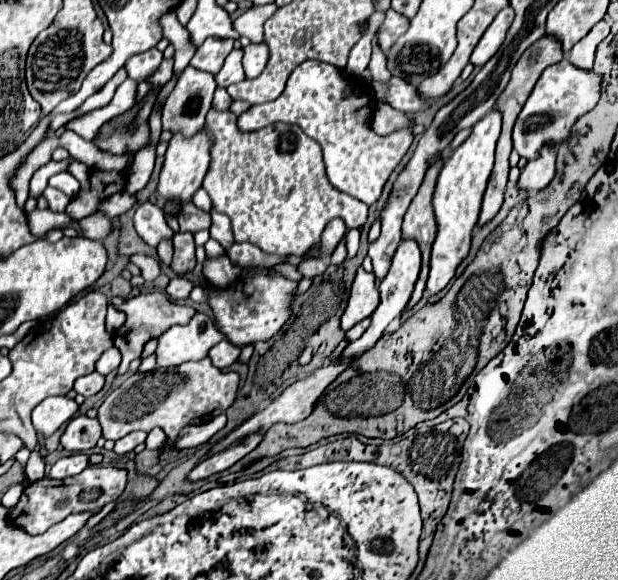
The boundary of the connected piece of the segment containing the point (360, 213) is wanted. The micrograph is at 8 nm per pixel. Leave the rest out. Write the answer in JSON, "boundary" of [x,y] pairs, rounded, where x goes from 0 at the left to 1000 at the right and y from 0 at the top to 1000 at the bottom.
{"boundary":[[[340,186],[333,200],[333,221],[346,234],[346,252],[343,283],[327,321],[337,331],[343,355],[375,379],[375,400],[382,417],[405,417],[430,438],[492,441],[498,428],[518,414],[524,390],[537,376],[553,376],[563,393],[586,393],[592,386],[595,355],[589,355],[576,341],[570,345],[570,338],[563,334],[553,334],[531,314],[518,252],[505,238],[498,238],[482,217],[440,214],[414,228],[388,228],[382,217],[382,200],[375,193]]]}

